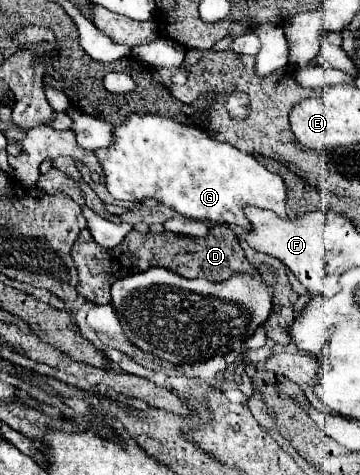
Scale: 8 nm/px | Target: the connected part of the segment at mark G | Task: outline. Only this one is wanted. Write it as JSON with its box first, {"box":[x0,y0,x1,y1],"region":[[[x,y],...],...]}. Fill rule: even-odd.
{"box":[95,114,287,228],"region":[[[133,114],[113,128],[113,136],[115,142],[109,148],[99,148],[95,156],[105,172],[107,190],[117,200],[141,202],[143,198],[157,198],[185,218],[229,226],[237,224],[243,228],[251,228],[243,204],[287,216],[281,176],[263,168],[253,156],[213,140],[201,128],[185,126],[167,116]]]}

